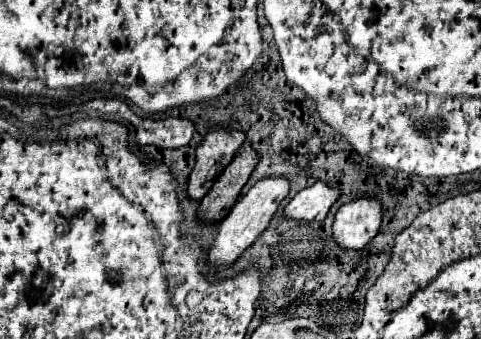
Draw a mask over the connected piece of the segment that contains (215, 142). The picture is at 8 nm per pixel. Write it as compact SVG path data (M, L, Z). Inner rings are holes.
M209 130L203 144L197 148L197 162L187 182L187 196L201 200L213 186L215 178L233 160L235 152L243 146L245 134L239 130Z

